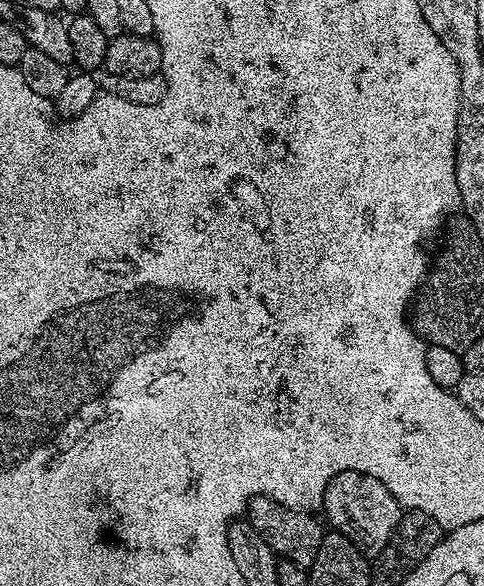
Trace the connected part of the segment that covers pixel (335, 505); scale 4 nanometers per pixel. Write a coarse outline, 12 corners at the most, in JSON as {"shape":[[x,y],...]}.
{"shape":[[375,476],[327,484],[324,521],[366,556],[388,544],[403,508]]}

